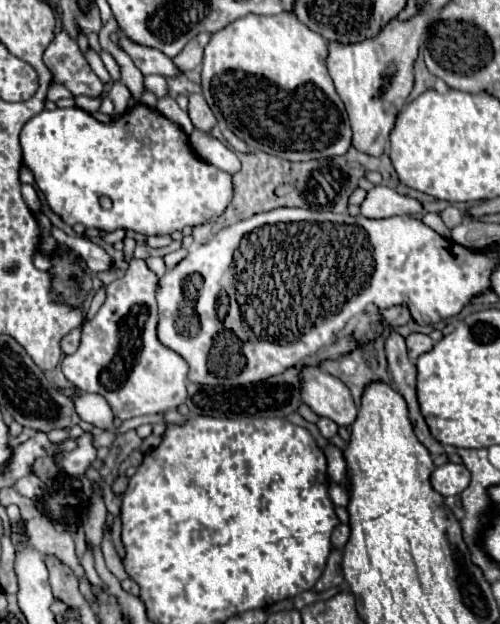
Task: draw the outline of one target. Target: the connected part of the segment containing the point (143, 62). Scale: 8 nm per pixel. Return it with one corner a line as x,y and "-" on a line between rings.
120,36
120,46
134,60
134,64
138,66
138,70
142,74
160,74
164,78
176,78
180,74
180,70
172,62
172,58
168,58
160,50
138,46
124,36

